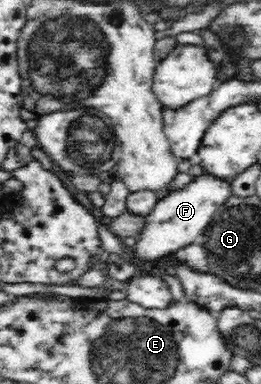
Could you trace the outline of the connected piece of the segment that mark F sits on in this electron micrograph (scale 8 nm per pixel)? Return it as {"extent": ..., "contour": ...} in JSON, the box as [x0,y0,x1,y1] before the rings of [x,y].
{"extent":[131,172,232,263],"contour":[[[204,172],[201,176],[193,177],[193,180],[181,189],[161,198],[148,214],[140,237],[131,250],[134,261],[154,263],[187,244],[200,241],[217,208],[232,196],[231,184],[227,178],[217,178],[214,174]]]}

